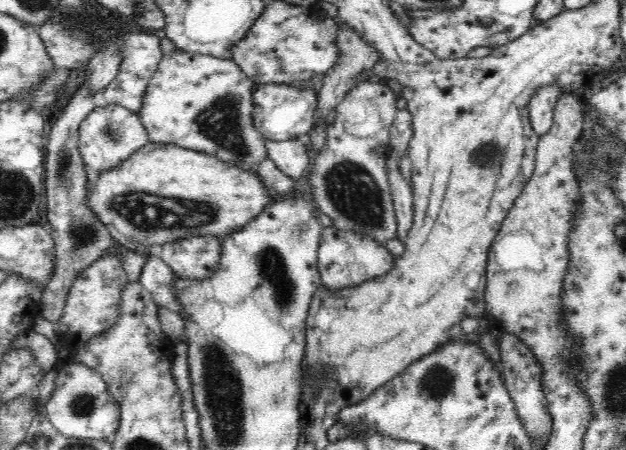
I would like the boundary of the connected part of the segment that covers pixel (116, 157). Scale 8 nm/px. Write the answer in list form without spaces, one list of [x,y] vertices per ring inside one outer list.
[[[117,104],[96,107],[80,124],[79,152],[83,157],[84,165],[92,167],[98,174],[114,169],[146,142],[150,142],[149,137],[139,115]]]

